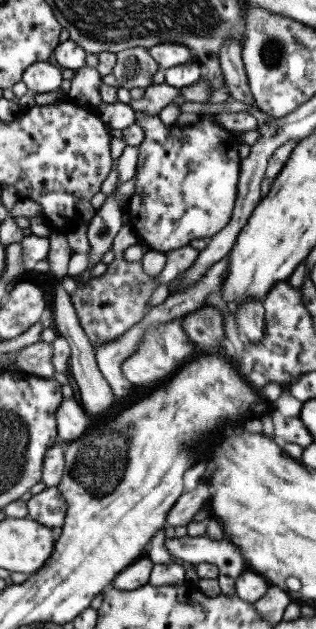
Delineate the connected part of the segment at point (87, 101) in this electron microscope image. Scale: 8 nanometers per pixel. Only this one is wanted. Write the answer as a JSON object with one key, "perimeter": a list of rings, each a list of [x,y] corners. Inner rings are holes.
{"perimeter":[[[84,65],[70,80],[66,99],[79,107],[95,109],[101,101],[98,92],[100,84],[101,77],[96,73],[95,68]]]}

